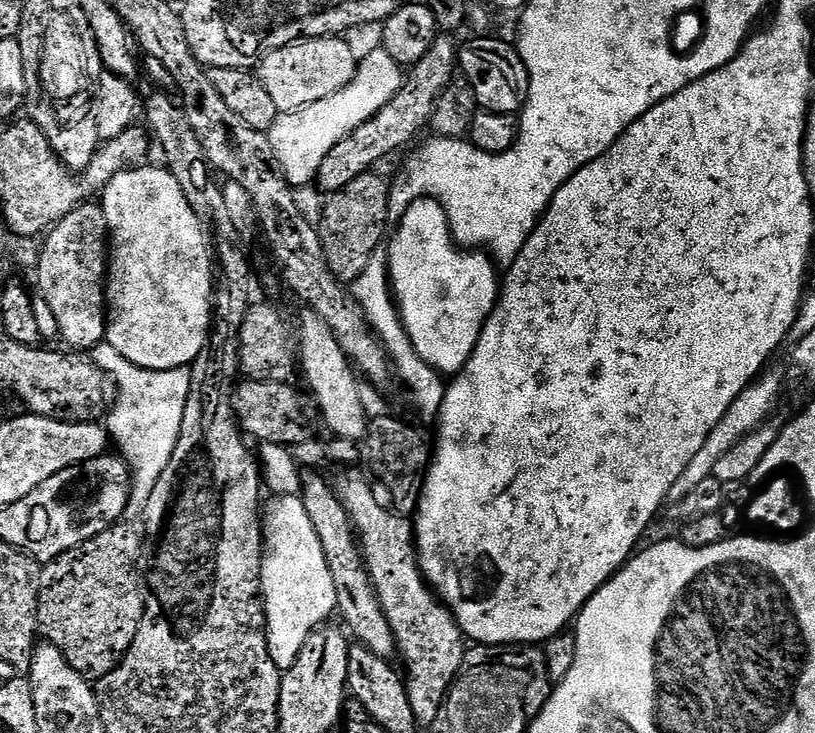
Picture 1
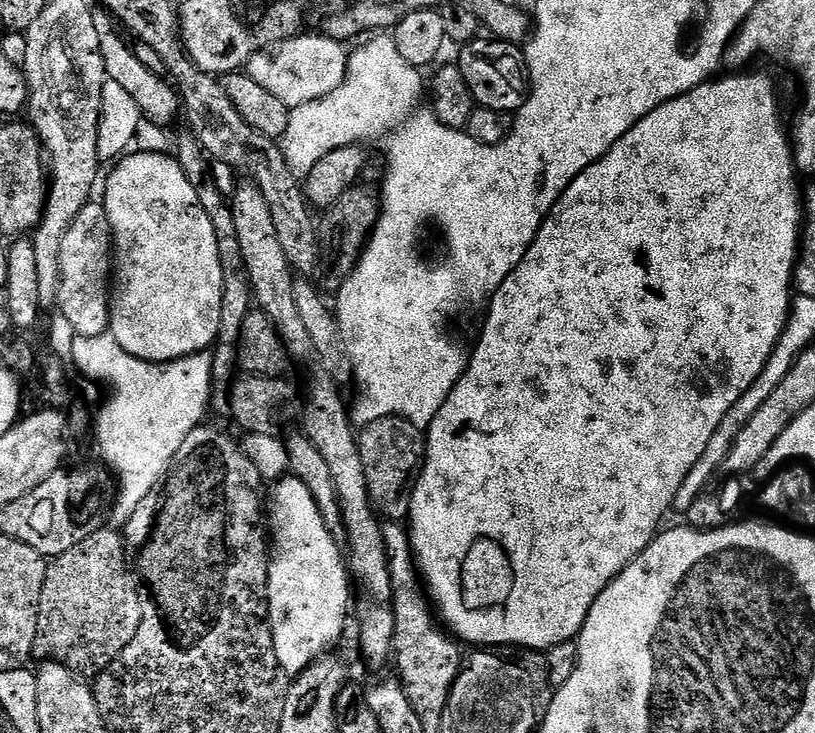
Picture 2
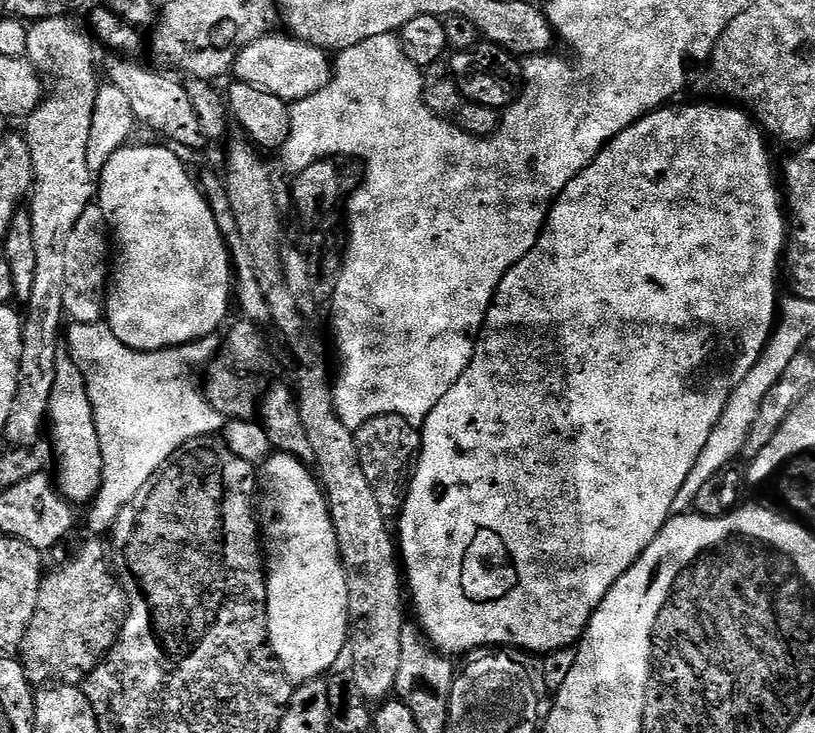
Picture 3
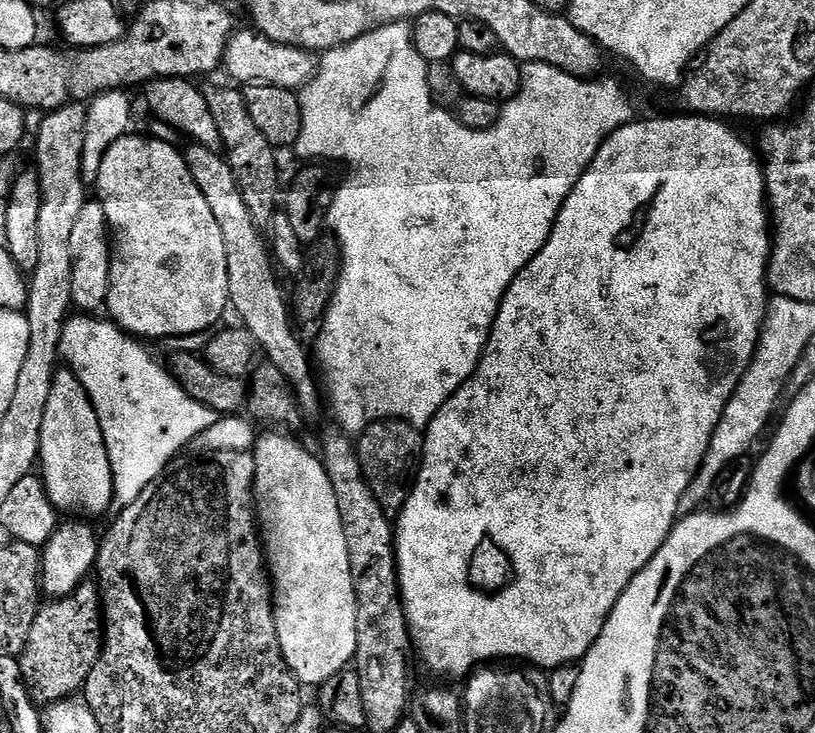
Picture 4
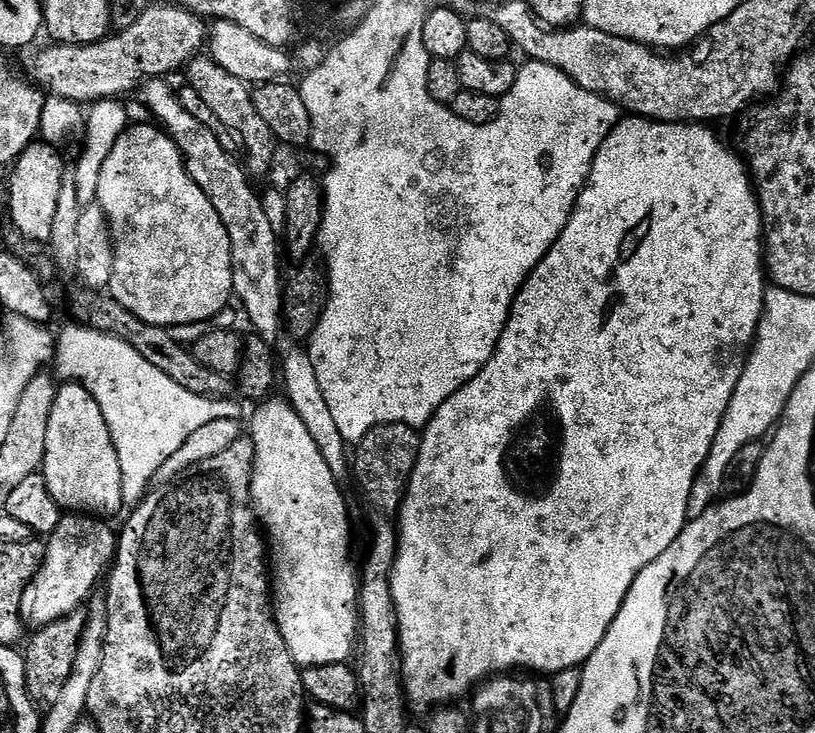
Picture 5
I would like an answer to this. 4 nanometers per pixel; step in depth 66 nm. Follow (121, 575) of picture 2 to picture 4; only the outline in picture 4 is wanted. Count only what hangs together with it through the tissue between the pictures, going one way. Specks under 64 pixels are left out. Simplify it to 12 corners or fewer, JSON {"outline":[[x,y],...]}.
{"outline":[[102,592],[37,611],[18,654],[37,706],[79,693],[102,647]]}

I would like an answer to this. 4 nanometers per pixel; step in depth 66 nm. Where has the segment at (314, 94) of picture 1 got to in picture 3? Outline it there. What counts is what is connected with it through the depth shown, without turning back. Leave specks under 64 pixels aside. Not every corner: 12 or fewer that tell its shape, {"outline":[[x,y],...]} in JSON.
{"outline":[[269,34],[238,54],[234,76],[295,102],[322,90],[329,53]]}

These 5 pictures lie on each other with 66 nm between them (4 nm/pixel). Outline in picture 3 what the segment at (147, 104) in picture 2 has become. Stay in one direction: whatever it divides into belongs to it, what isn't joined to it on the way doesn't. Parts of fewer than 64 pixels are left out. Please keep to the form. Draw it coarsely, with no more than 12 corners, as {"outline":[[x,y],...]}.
{"outline":[[135,59],[102,68],[137,121],[198,150],[208,144],[185,83]]}

